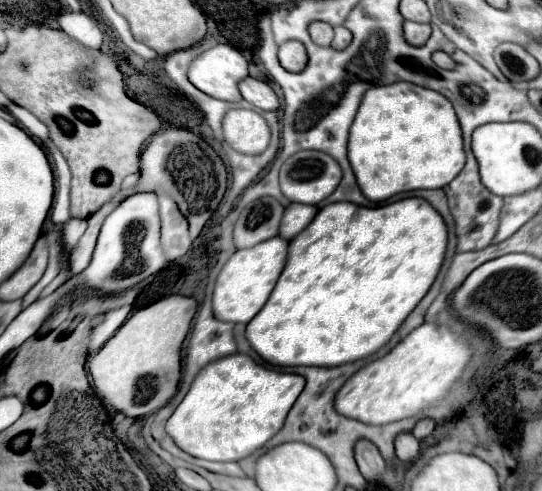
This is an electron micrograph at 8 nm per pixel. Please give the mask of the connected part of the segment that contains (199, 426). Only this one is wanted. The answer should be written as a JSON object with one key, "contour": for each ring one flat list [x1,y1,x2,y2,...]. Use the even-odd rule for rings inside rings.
{"contour":[[231,354,219,360,209,362,193,380,187,396,177,406,173,416,167,420,167,434,173,442,187,454,203,460,215,462,237,462,241,458,251,456,255,450,263,448,267,440,271,440,283,426,287,412,291,410,293,402,301,394,305,386,305,378,297,374,283,374,273,372,261,364,257,364,247,354]]}

